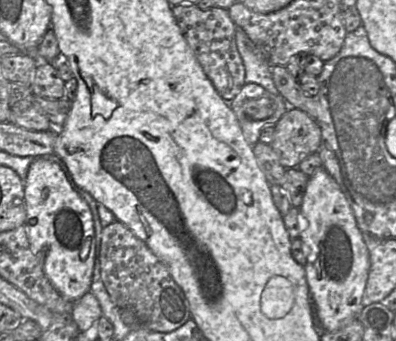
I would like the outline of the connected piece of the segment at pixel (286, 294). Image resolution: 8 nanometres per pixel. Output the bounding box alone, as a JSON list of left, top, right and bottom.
[260,276,294,319]

